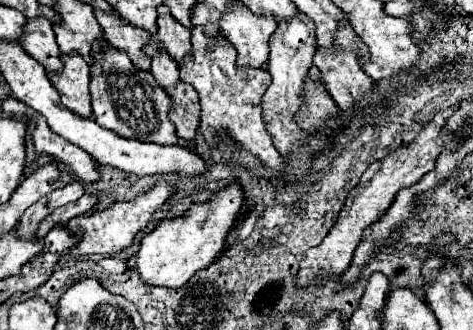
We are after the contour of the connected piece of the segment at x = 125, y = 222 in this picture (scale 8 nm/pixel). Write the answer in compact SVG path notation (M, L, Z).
M159 180L151 190L139 194L137 198L133 198L129 202L115 202L111 208L73 218L67 226L69 226L69 230L81 228L83 230L83 238L81 238L81 242L73 250L69 250L69 254L71 256L89 256L89 254L109 254L109 256L115 256L115 254L119 254L121 250L125 250L125 248L129 248L133 244L135 234L141 232L147 226L147 222L151 220L153 212L159 206L163 206L163 202L173 192L175 192L175 188L171 184L167 184L165 180Z

